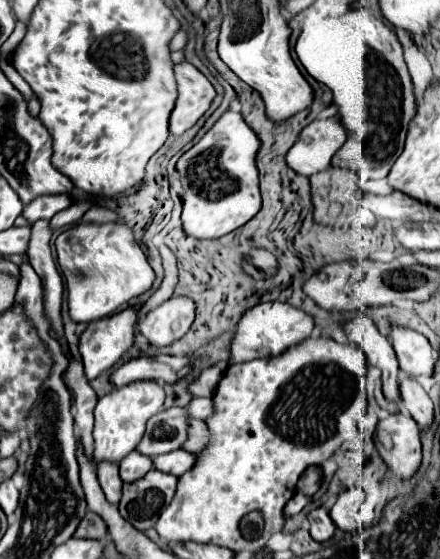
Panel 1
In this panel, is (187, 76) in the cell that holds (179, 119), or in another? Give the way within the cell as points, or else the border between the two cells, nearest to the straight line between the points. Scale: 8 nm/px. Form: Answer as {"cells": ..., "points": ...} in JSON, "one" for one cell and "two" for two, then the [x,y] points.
{"cells":"one","points":[[193,109],[199,81]]}

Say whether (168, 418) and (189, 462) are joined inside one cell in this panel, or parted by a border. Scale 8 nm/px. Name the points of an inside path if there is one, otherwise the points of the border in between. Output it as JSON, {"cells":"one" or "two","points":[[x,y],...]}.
{"cells":"two","points":[[153,458],[157,457],[157,455],[164,455],[165,453],[171,453],[171,451],[178,451],[179,449],[182,449]]}

